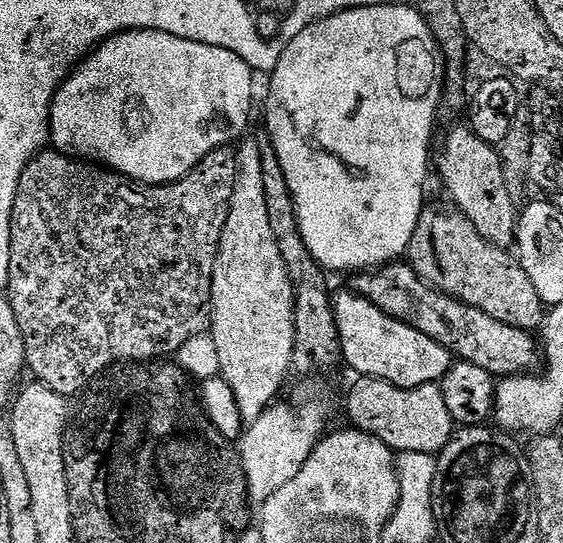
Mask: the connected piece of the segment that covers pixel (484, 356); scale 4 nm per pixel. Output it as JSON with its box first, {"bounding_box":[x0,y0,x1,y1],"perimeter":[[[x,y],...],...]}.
{"bounding_box":[351,264,542,379],"perimeter":[[[411,264],[381,265],[367,275],[353,276],[351,281],[351,292],[365,297],[386,315],[422,331],[422,335],[430,335],[430,339],[442,343],[442,347],[446,347],[459,360],[482,367],[482,371],[490,371],[497,379],[527,374],[537,368],[536,364],[541,364],[542,353],[537,338],[535,341],[532,338],[535,336],[529,330],[502,323],[494,319],[494,315],[478,311],[478,307],[470,307],[465,301],[433,289],[417,275]]]}

